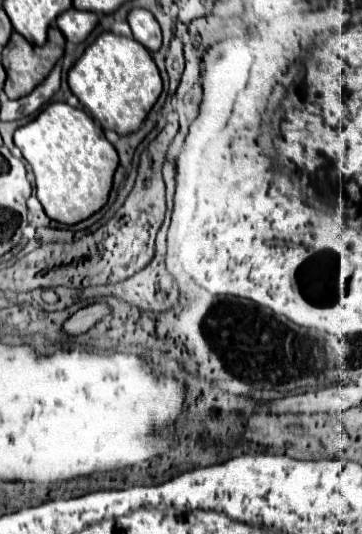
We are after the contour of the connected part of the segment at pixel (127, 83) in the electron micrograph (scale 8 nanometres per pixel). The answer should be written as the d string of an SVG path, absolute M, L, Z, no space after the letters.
M101 33L73 65L67 81L83 107L89 109L89 115L103 129L111 129L117 135L137 131L163 91L159 69L149 51L135 39L115 33Z

